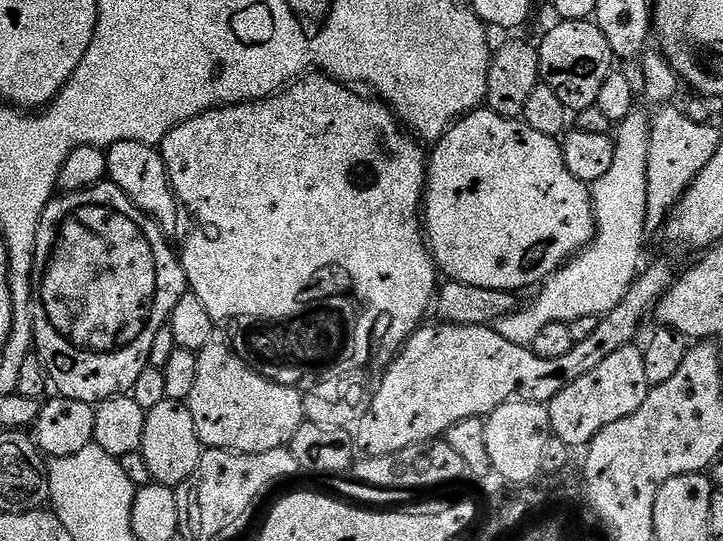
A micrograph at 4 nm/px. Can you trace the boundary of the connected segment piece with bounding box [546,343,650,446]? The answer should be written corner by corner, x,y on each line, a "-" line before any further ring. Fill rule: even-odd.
635,343
626,345
622,350
614,350
606,362
601,362
590,374
570,382
562,394
548,401
548,417
552,423
551,435
558,437
569,446
587,446
610,422
626,418
642,406
648,397
649,384
646,382
646,362
643,351

